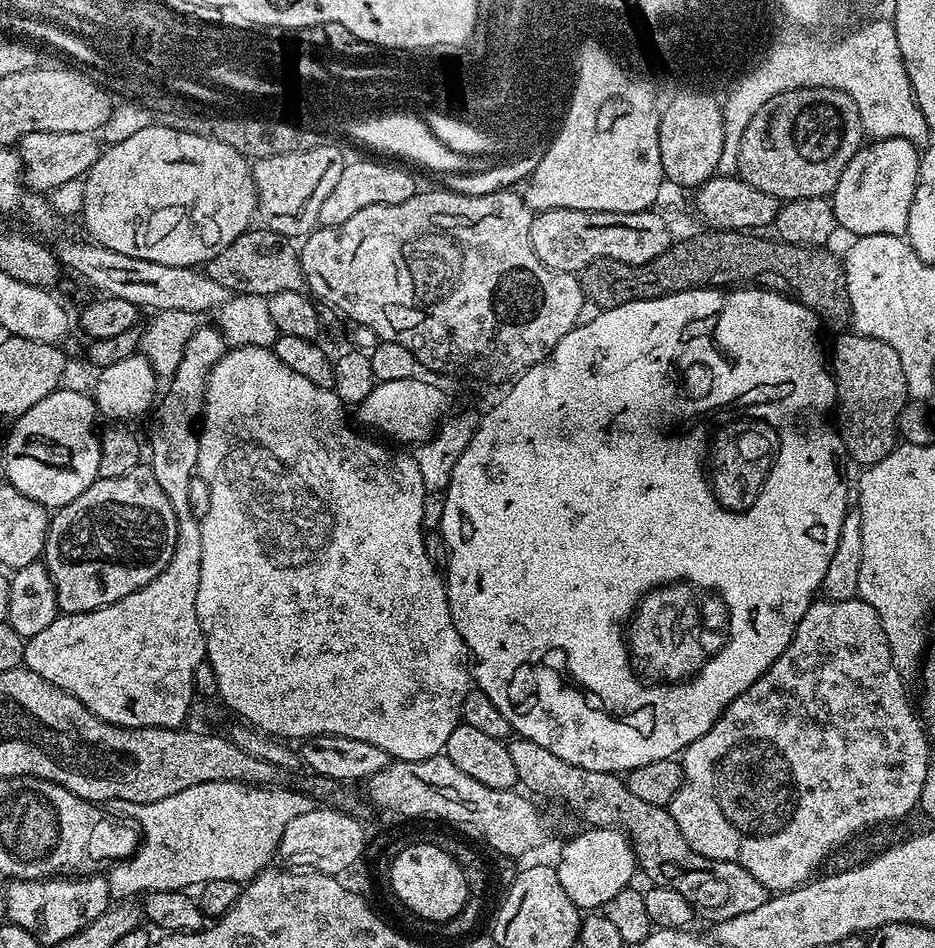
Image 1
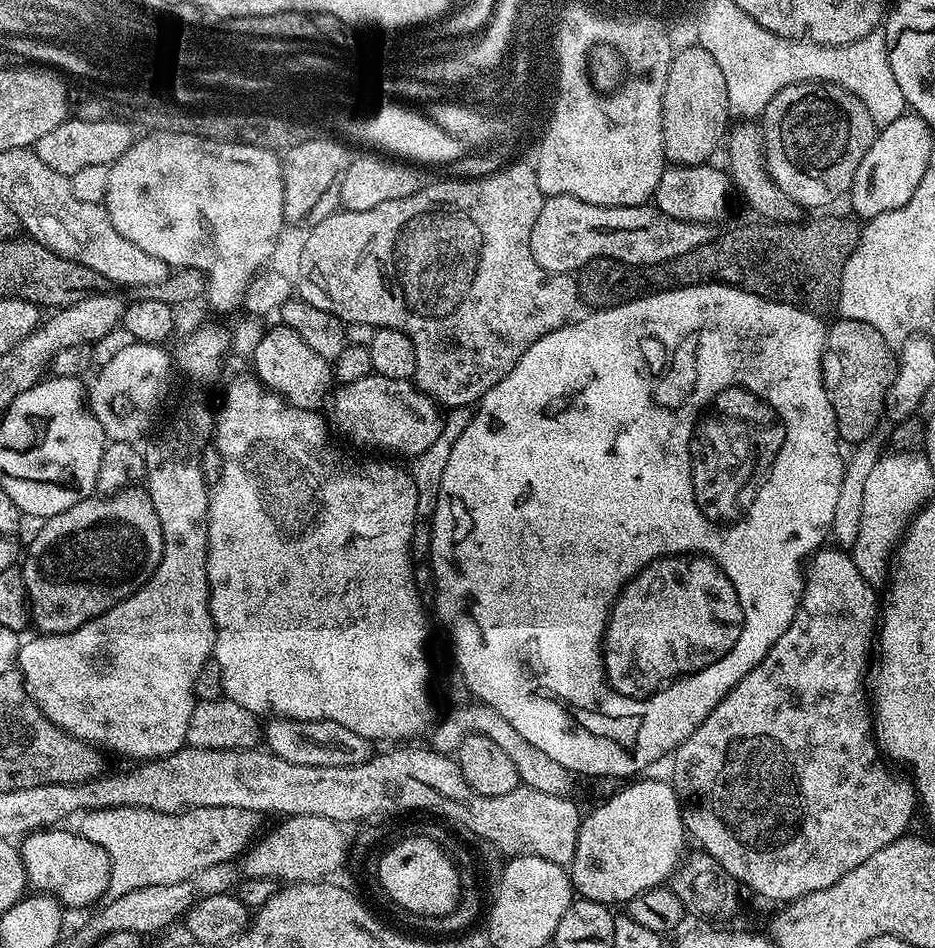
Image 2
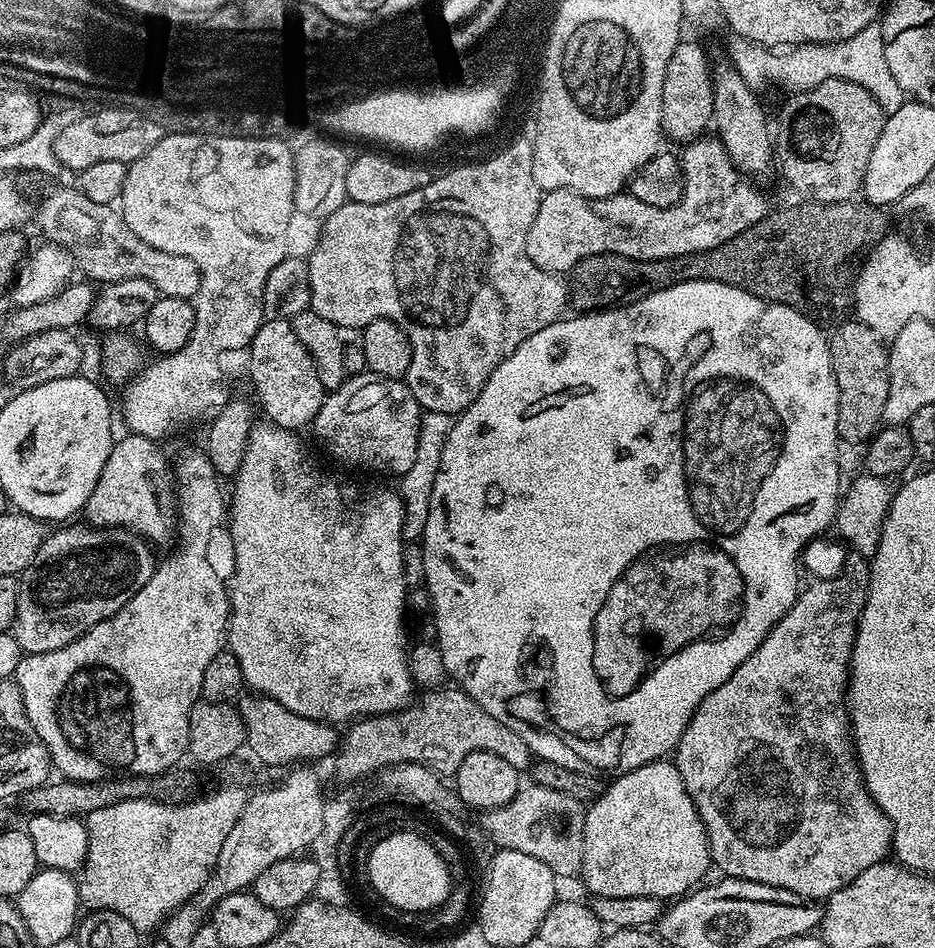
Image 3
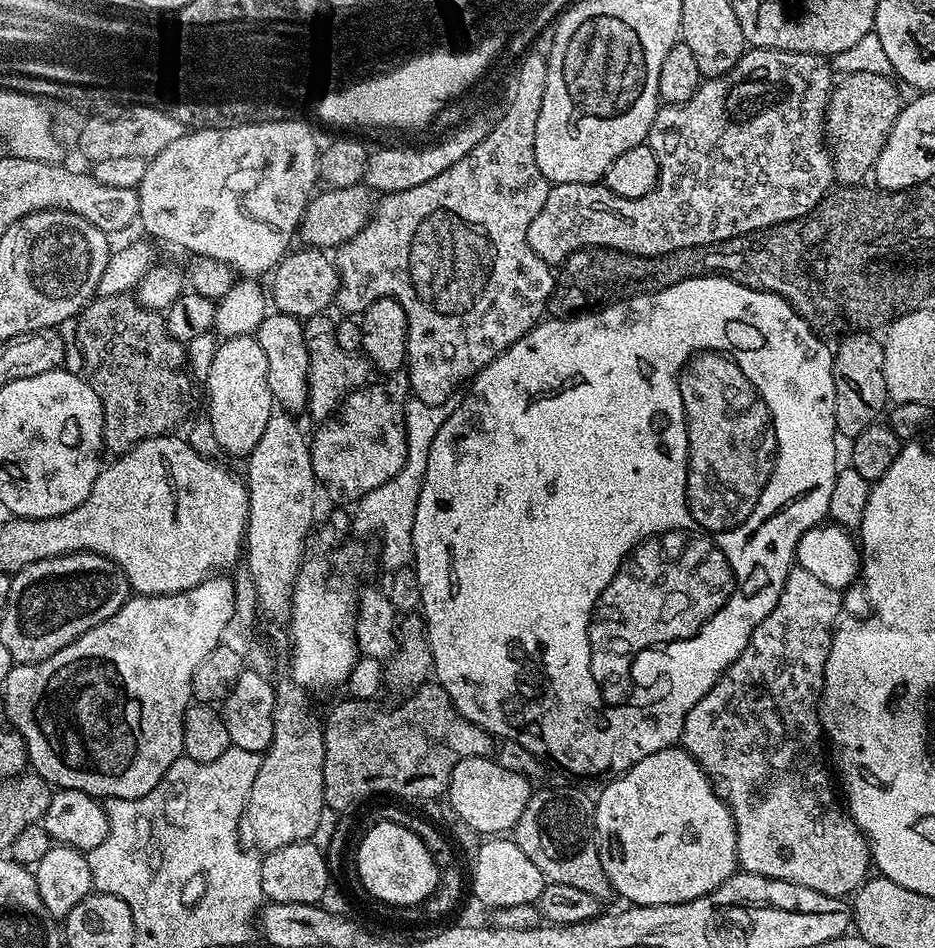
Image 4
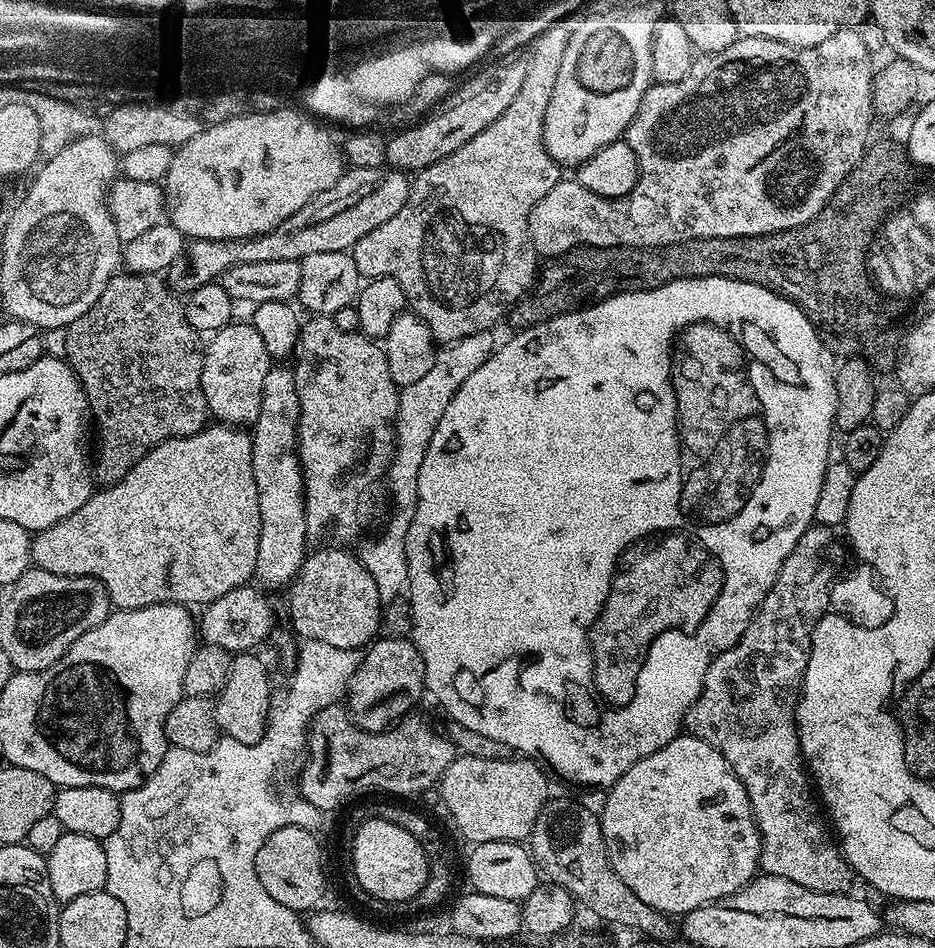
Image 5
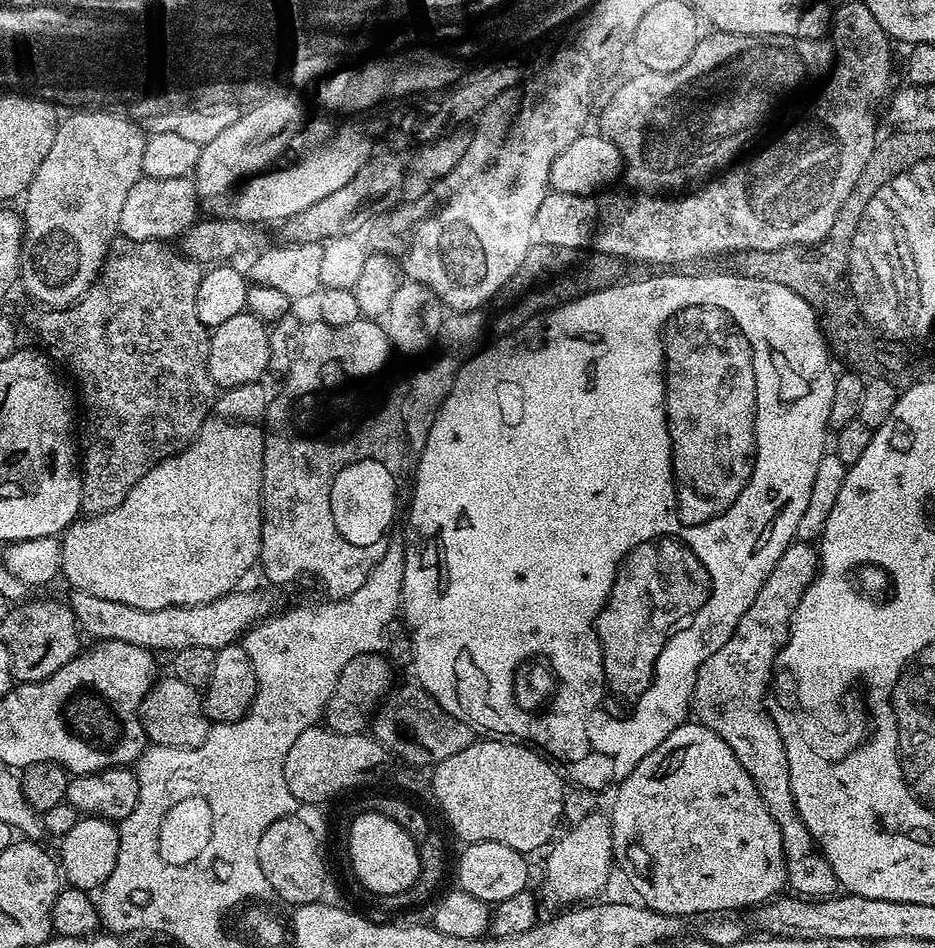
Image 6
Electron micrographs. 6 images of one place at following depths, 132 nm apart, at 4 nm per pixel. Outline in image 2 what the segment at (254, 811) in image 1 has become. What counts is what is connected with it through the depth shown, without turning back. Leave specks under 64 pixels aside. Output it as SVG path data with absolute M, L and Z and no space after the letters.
M103 808L84 812L79 820L80 835L110 854L109 897L121 896L142 886L182 882L182 878L190 878L190 874L198 874L198 870L206 870L206 866L235 861L253 839L248 825L250 813L241 808L190 808L177 813L145 808Z

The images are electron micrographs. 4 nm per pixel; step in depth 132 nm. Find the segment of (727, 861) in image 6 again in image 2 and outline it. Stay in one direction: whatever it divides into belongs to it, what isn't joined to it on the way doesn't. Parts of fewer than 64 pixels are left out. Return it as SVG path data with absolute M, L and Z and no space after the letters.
M667 779L639 780L625 783L620 792L597 803L597 808L581 819L570 875L573 889L583 899L627 905L634 894L661 887L682 859L686 833L675 788Z

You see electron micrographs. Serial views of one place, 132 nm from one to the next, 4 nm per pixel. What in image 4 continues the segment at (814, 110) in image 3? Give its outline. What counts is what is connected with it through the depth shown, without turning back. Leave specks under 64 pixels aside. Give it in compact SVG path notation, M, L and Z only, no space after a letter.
M850 72L835 81L832 97L828 99L826 109L826 140L832 153L832 170L835 179L844 186L856 186L864 175L871 173L878 162L878 154L882 154L882 146L886 146L886 138L890 138L890 130L894 130L894 122L902 107L900 92L896 89L897 81L892 76L882 74L866 74Z

